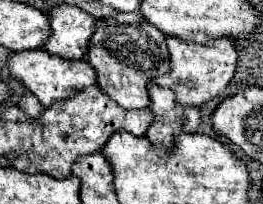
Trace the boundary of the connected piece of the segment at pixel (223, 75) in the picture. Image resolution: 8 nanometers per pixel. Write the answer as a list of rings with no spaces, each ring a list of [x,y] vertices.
[[[167,36],[167,46],[171,52],[171,72],[155,78],[153,82],[159,86],[169,86],[175,90],[177,102],[185,106],[203,106],[205,102],[217,98],[237,68],[237,50],[231,40],[215,40],[215,44],[187,44],[175,36]]]

